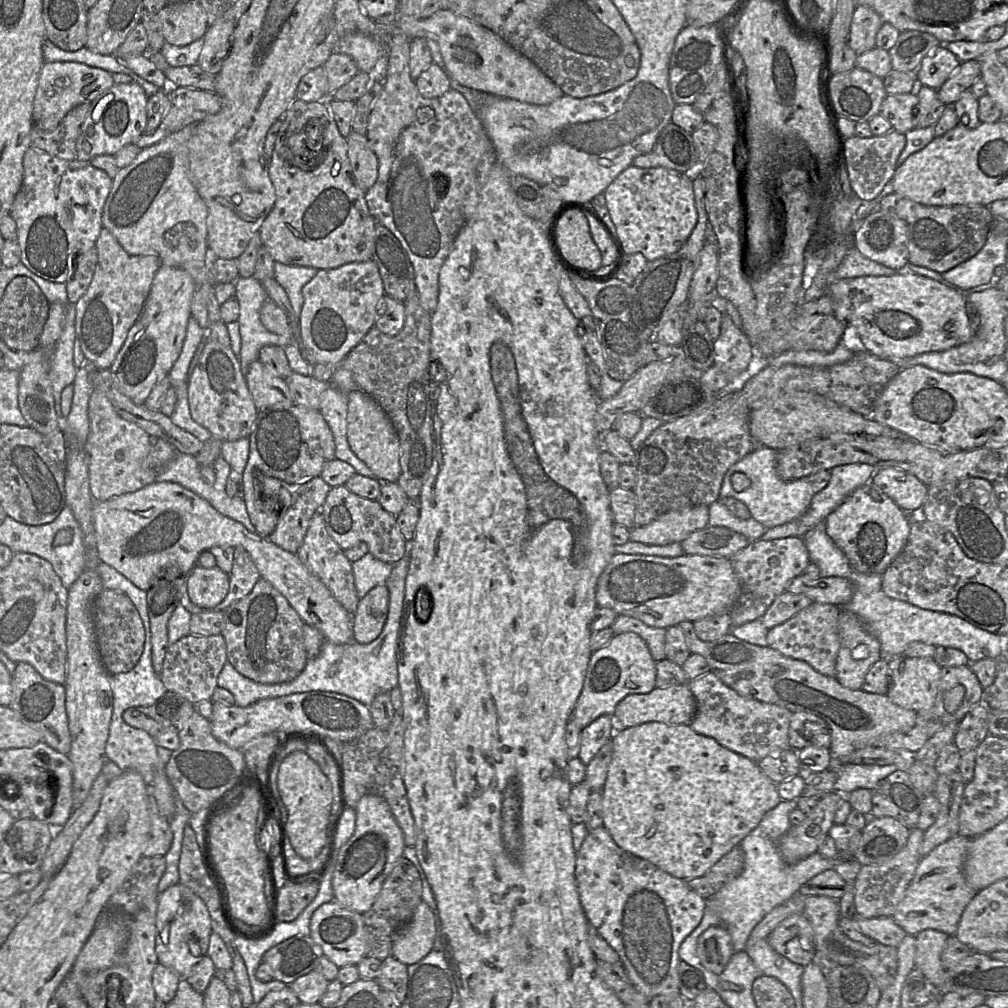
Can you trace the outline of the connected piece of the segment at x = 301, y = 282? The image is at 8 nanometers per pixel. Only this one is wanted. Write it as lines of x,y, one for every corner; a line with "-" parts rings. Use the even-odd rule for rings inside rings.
274,263
274,278
283,287
296,316
300,316
304,298
302,288
318,272
319,269
297,265

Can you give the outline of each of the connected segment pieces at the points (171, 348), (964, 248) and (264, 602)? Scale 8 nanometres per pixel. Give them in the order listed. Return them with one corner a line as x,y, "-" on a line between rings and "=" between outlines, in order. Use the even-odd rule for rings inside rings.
161,265
155,274
143,310
109,368
121,392
135,404
145,404
153,387
168,376
179,357
196,289
194,280
182,268
=
897,193
882,198
879,208
907,223
909,263
940,274
976,255
984,246
994,221
994,217
986,206
927,206
=
260,577
247,596
221,611
224,625
220,635
226,643
227,660
241,675
261,684
278,684
294,680
303,671
307,662
302,630
304,622
269,581

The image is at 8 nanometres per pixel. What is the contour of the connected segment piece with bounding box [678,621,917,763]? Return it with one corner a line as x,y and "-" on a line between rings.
693,622
678,624
691,653
702,655
714,672
738,694
772,703
794,712
805,712
823,719
830,730
829,751
833,763
845,759
858,749
875,743
895,732
905,732
916,726
916,712
894,704
886,694
842,686
835,677
816,671
807,662
790,658
769,646
751,644
727,633
714,641
703,641
695,633

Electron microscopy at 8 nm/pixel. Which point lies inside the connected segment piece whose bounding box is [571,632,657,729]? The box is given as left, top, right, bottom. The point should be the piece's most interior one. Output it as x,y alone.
624,666

